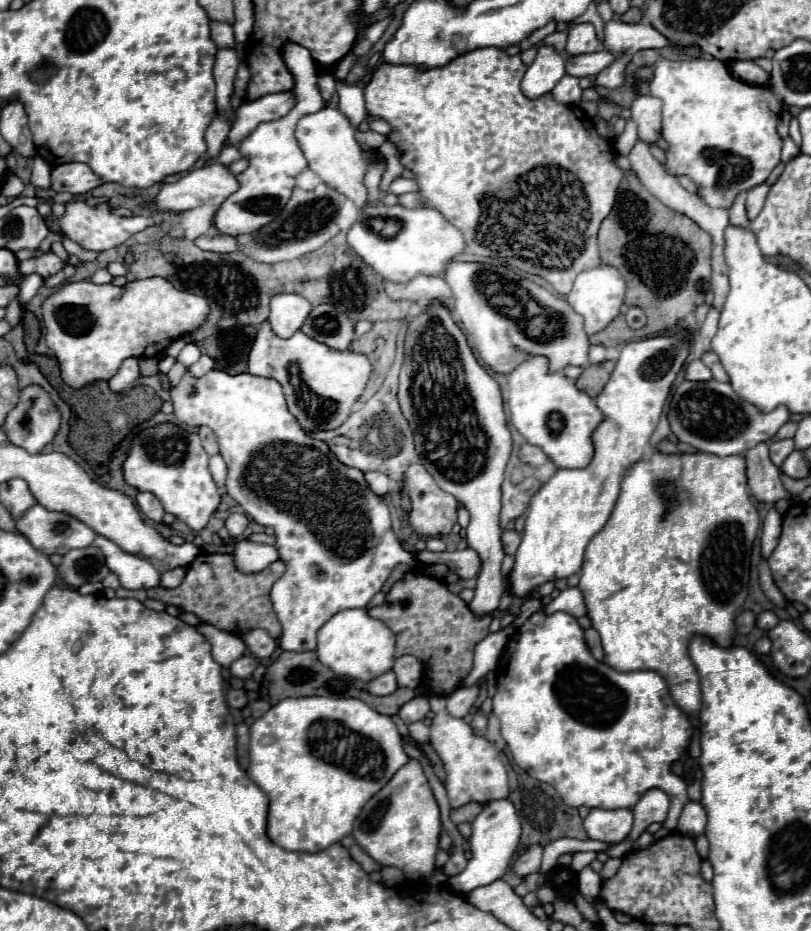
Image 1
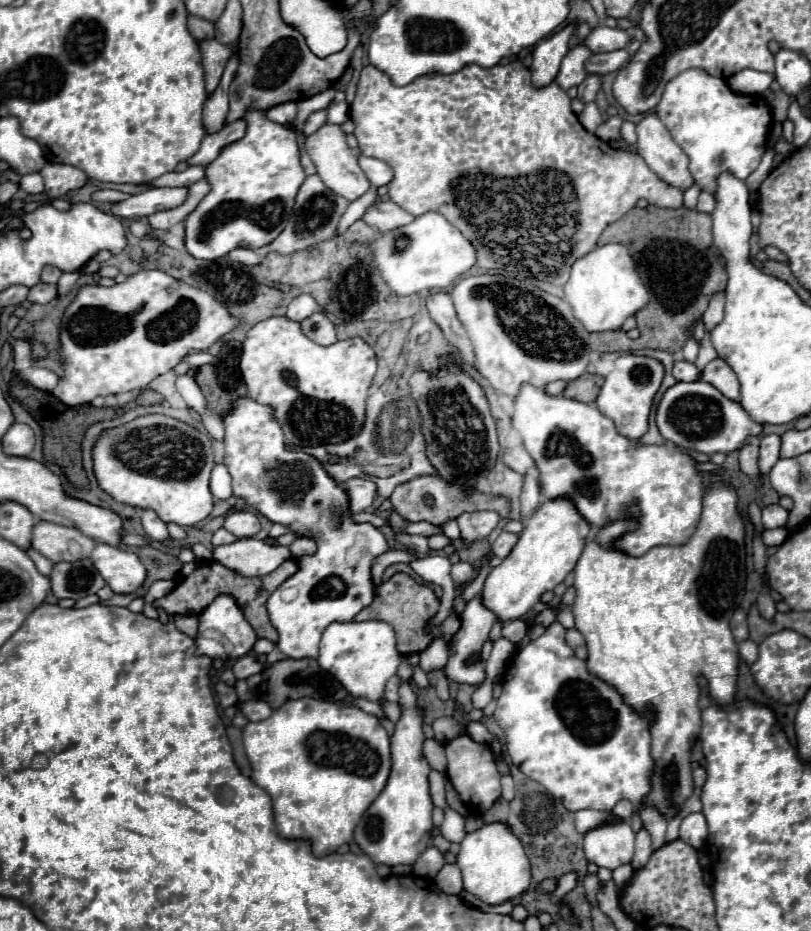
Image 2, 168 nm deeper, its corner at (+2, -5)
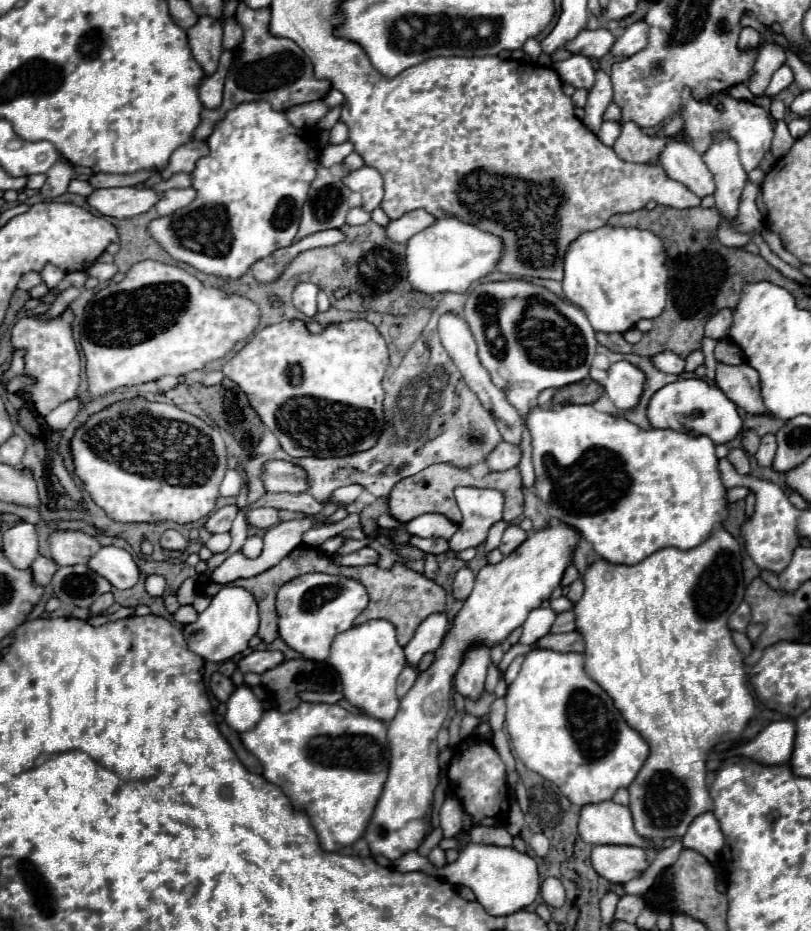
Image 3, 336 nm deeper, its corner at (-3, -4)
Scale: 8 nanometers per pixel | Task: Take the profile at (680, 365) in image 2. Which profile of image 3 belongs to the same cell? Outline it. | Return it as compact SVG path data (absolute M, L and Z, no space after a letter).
M669 350L653 356L653 362L655 362L655 366L659 366L659 370L669 372L669 374L683 374L683 370L685 370L685 360Z

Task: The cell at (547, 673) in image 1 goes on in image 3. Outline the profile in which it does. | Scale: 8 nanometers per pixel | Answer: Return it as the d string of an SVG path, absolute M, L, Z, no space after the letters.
M533 648L525 656L517 678L511 682L505 704L504 729L509 736L512 753L517 754L529 770L553 782L571 804L585 806L611 800L619 788L629 788L633 784L637 772L649 756L649 744L643 736L623 720L611 696L585 674L583 654Z

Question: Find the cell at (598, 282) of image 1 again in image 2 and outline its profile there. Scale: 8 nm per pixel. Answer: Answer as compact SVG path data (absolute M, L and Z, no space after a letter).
M606 243L594 247L582 259L576 259L570 279L564 285L564 299L572 305L574 317L582 321L586 331L614 331L622 323L646 307L650 295L640 279L630 249L622 243Z

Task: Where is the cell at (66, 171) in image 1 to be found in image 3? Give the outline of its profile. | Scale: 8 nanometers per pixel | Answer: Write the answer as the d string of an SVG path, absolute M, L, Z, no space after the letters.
M61 160L55 162L55 166L51 166L51 170L47 172L47 182L41 188L41 196L45 200L53 200L53 198L65 194L67 186L73 178L75 178L75 172L73 172L71 164L65 164Z

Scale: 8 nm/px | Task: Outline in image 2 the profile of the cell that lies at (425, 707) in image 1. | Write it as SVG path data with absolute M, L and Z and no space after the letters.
M350 621L350 623L332 623L320 641L320 657L318 665L328 671L334 679L342 683L342 687L352 697L364 697L370 701L380 703L384 715L390 721L400 719L400 707L398 703L386 703L384 699L384 687L386 681L398 671L398 665L402 663L404 655L396 649L396 637L392 625L384 621Z

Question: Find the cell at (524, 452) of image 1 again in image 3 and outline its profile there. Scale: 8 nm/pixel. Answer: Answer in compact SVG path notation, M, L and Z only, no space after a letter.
M501 442L489 456L487 466L489 470L509 470L519 466L519 462L521 462L521 448L509 442Z

